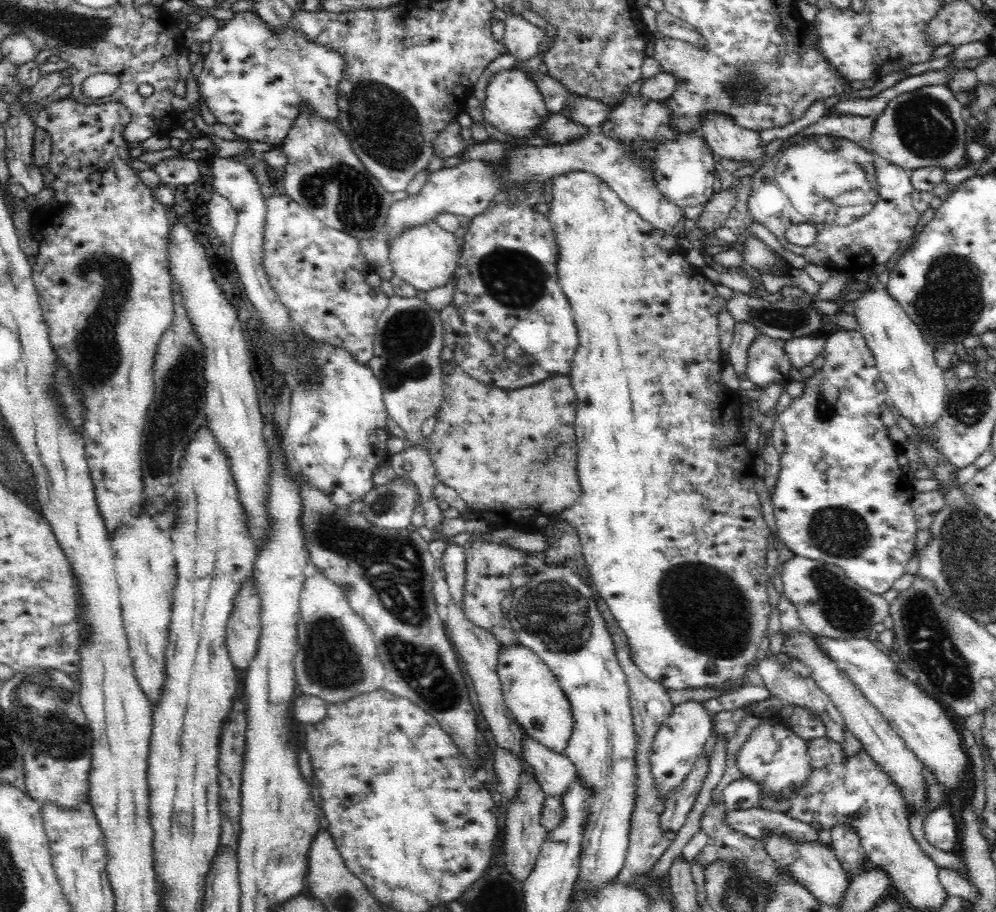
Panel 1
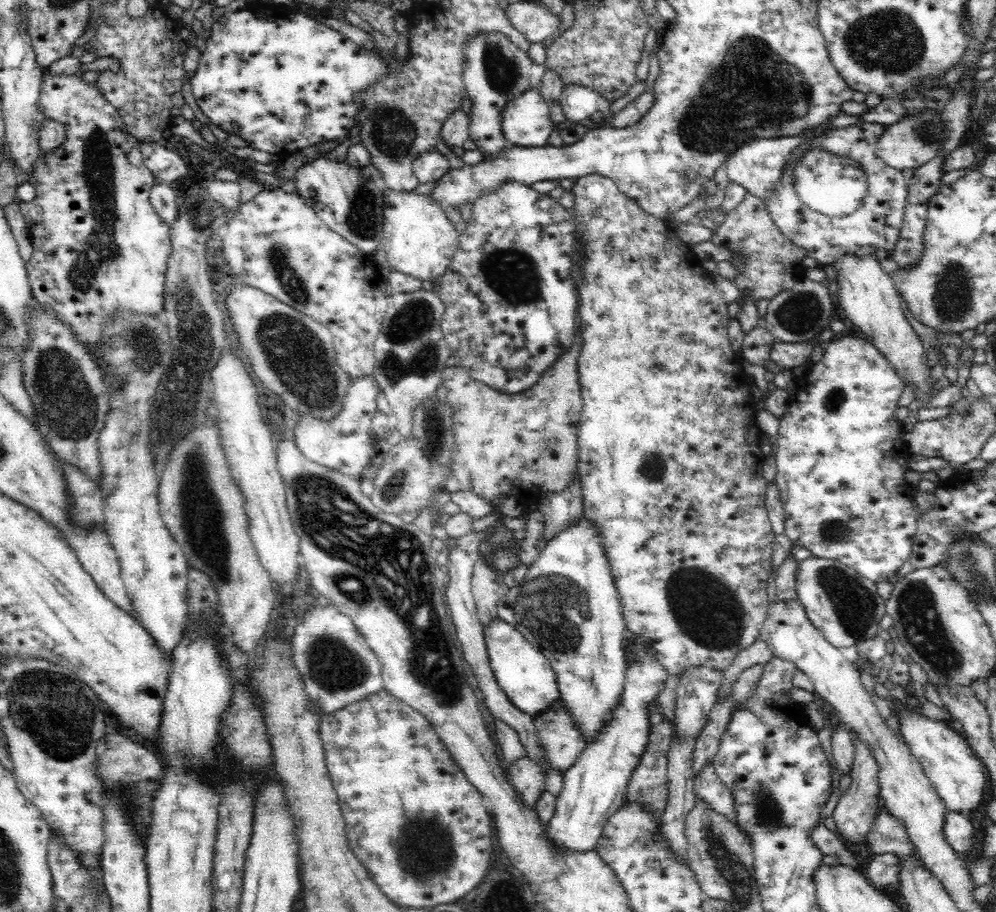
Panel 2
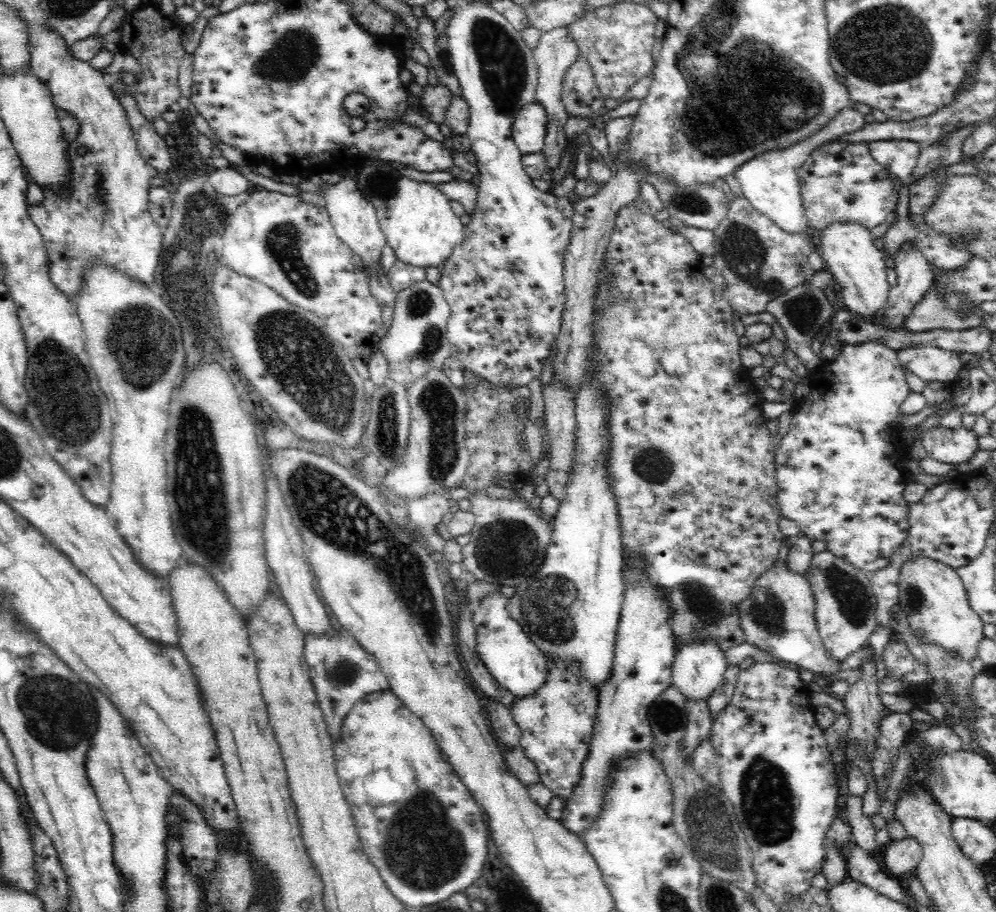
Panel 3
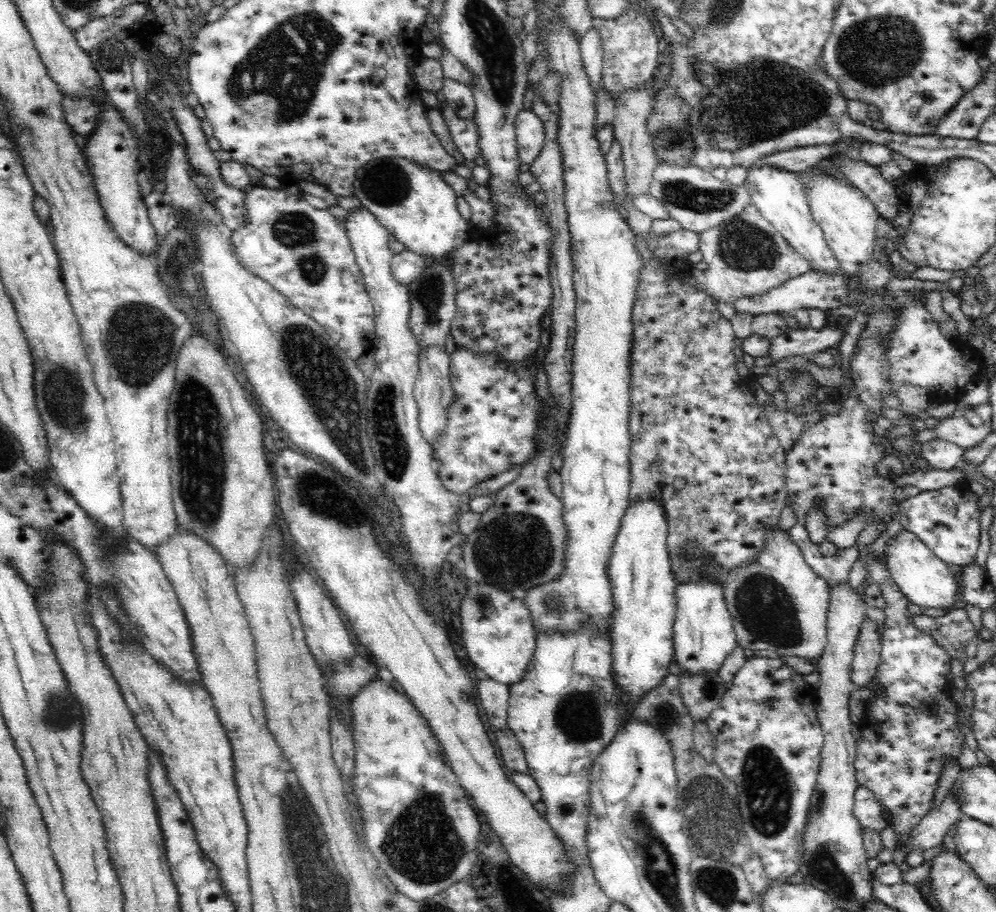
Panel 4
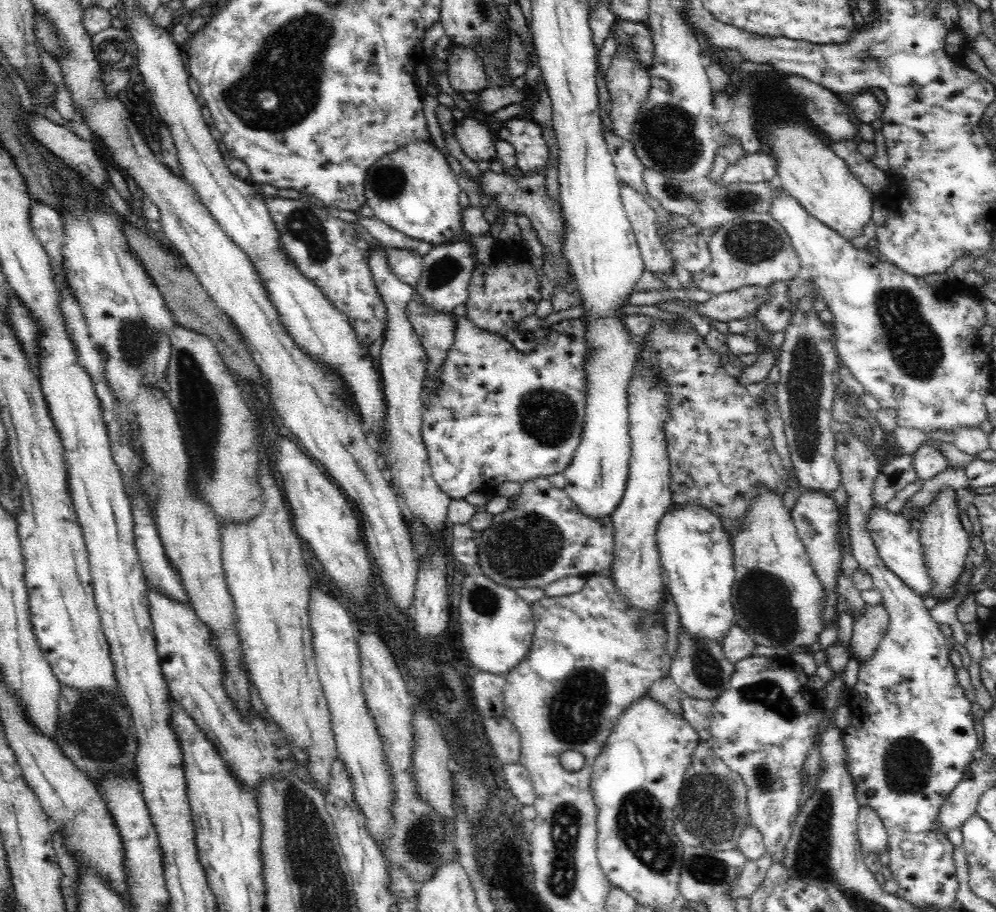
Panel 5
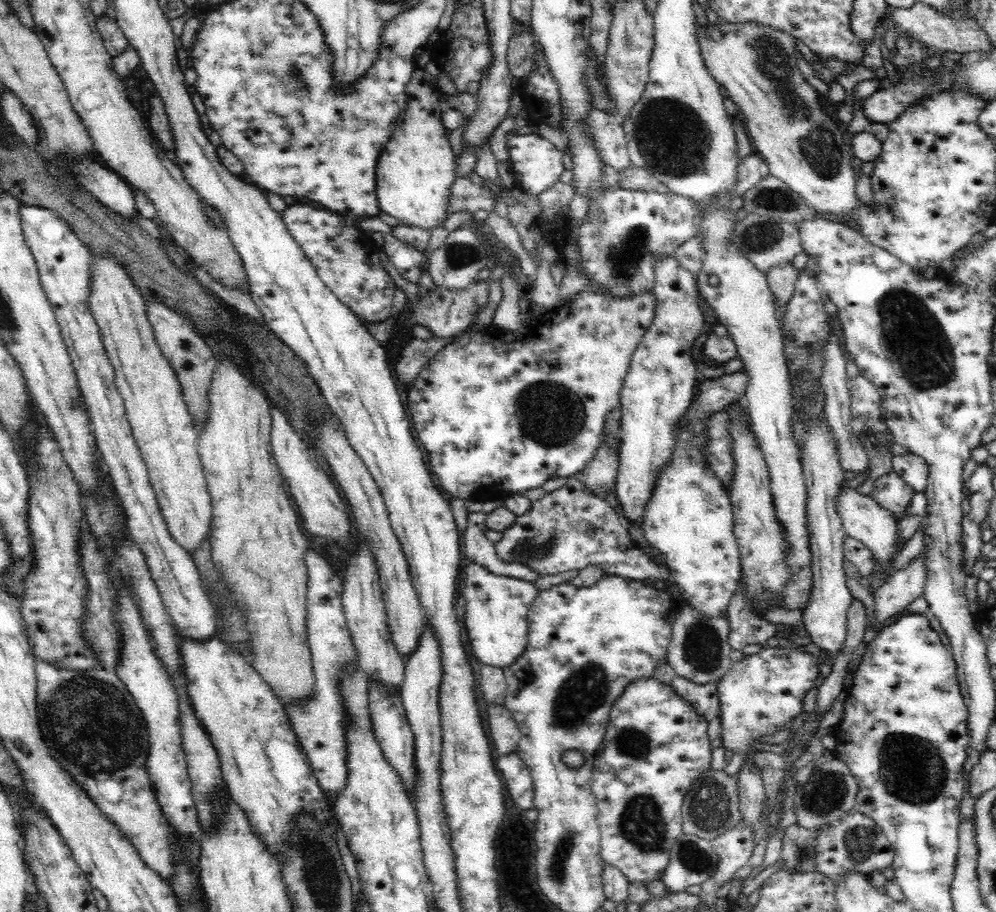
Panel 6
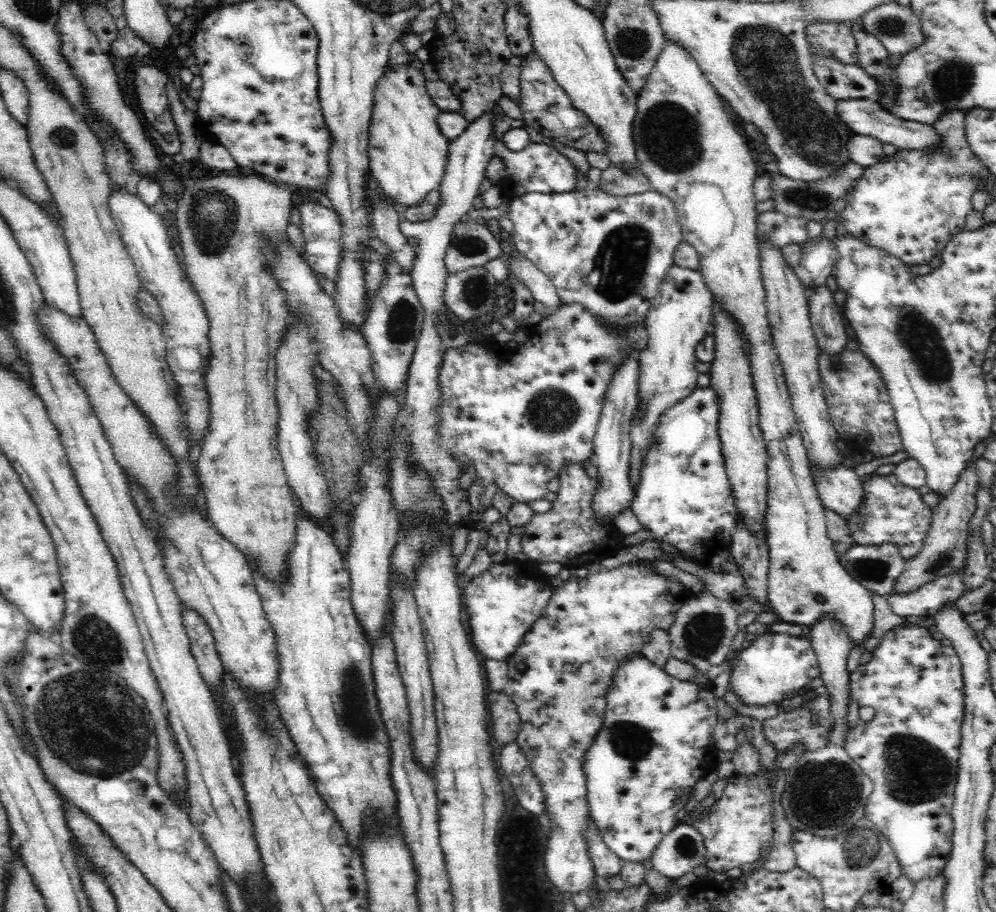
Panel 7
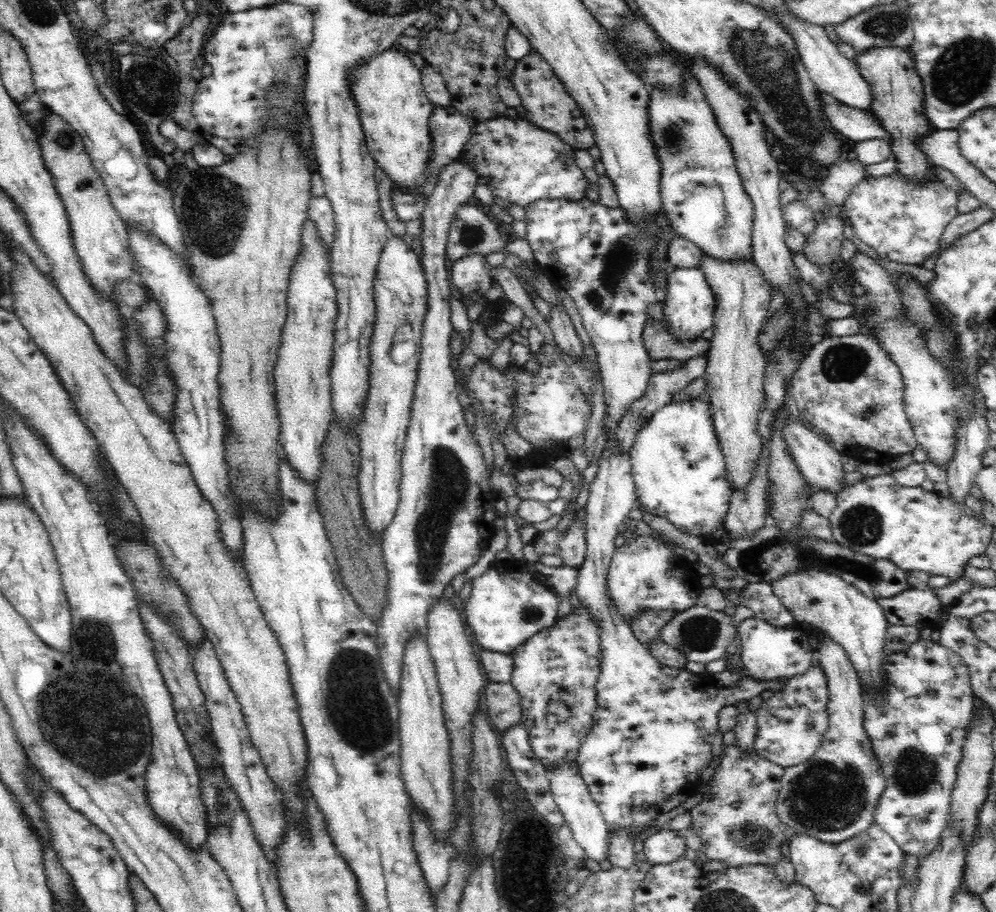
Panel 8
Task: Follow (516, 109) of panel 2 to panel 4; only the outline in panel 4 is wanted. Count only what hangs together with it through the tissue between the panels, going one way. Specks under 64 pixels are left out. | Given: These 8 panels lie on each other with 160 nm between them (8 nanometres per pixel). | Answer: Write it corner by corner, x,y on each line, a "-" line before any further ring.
524,109
516,117
515,128
520,160
523,164
532,164
542,150
545,139
544,124
534,112

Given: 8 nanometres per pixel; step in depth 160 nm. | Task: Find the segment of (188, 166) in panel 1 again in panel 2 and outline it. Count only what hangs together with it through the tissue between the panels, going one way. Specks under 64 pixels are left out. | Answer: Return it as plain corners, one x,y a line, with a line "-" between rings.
146,141
139,145
142,162
158,182
171,184
179,178
186,177
188,166
176,150
171,151
155,141

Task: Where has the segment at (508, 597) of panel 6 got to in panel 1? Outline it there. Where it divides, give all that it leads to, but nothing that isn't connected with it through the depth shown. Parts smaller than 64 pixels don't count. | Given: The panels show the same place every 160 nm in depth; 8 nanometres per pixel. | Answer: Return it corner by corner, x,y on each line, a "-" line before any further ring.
510,645
498,655
497,673
501,682
504,702
523,733
554,753
562,754
572,734
574,717
570,701
566,698
557,678
524,645

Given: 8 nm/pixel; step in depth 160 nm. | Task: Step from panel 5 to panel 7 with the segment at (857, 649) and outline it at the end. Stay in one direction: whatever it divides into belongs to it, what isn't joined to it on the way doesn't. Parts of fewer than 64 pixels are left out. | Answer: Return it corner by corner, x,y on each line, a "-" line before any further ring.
967,466
949,492
949,496
940,500
931,510
930,526
926,530
922,548
918,550
918,554
914,554
914,558
906,560
904,570
894,580
890,595
913,593
921,586
934,582
937,578
958,572
964,566
968,518
974,514
974,494
976,494
978,485
975,466

